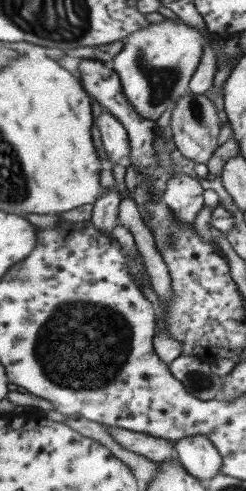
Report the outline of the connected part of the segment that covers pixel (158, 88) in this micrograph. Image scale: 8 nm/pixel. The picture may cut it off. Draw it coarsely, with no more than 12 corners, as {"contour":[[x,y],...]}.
{"contour":[[180,17],[128,35],[122,93],[156,122],[189,90],[203,45]]}

